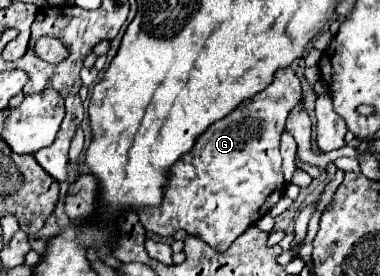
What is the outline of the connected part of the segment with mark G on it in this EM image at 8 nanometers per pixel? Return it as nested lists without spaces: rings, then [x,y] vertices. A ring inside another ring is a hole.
[[[282,68],[264,92],[258,92],[226,118],[214,122],[200,136],[192,152],[184,154],[172,166],[164,204],[138,212],[144,228],[162,236],[174,236],[178,230],[184,230],[202,238],[216,250],[226,250],[236,236],[268,214],[284,194],[286,182],[280,168],[280,136],[288,114],[300,98],[298,76],[292,68]]]

